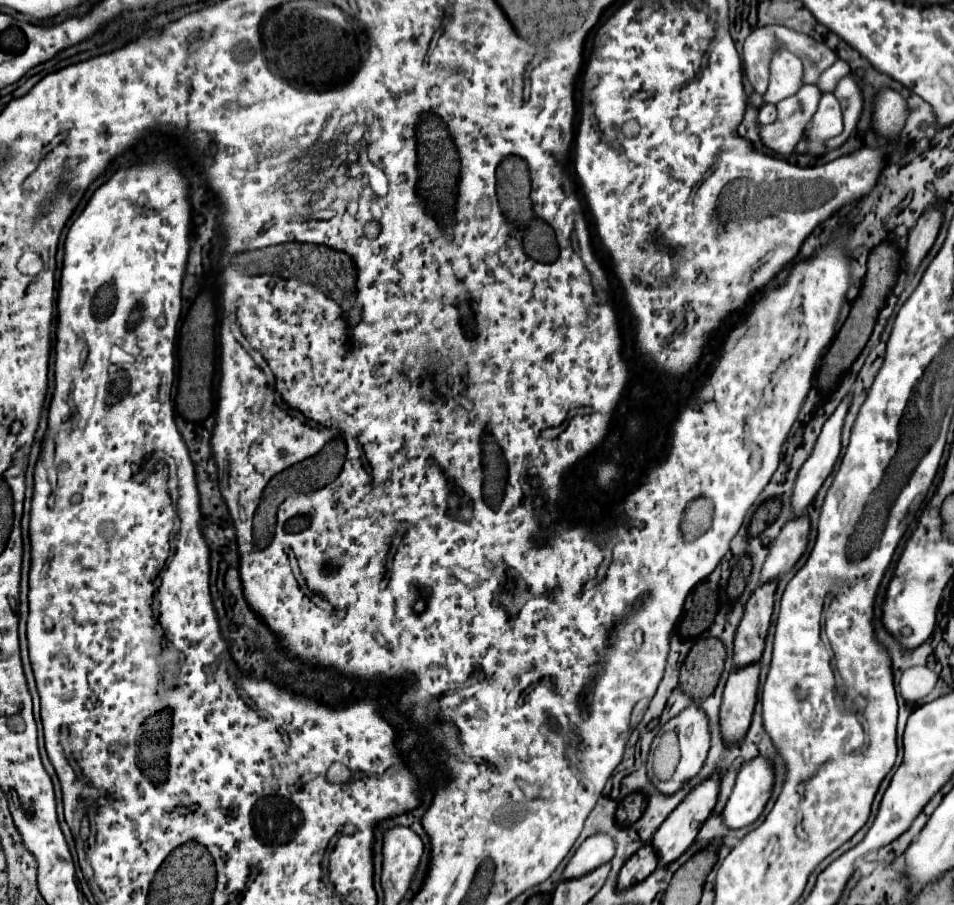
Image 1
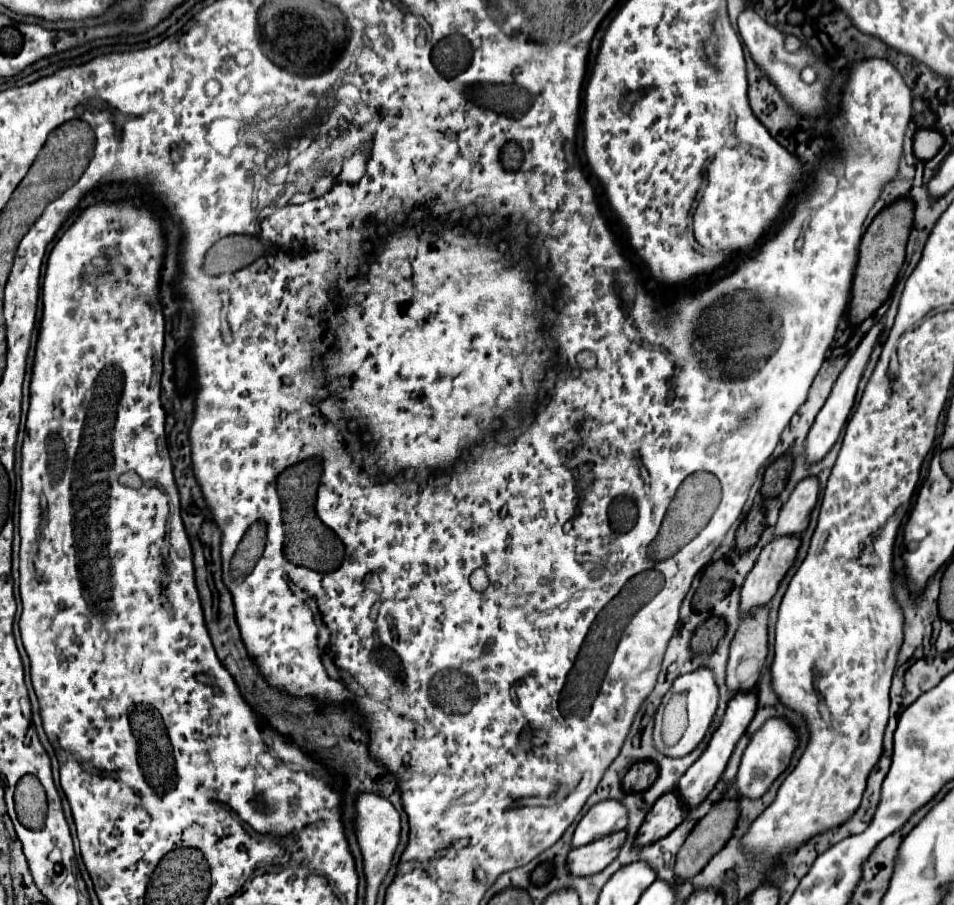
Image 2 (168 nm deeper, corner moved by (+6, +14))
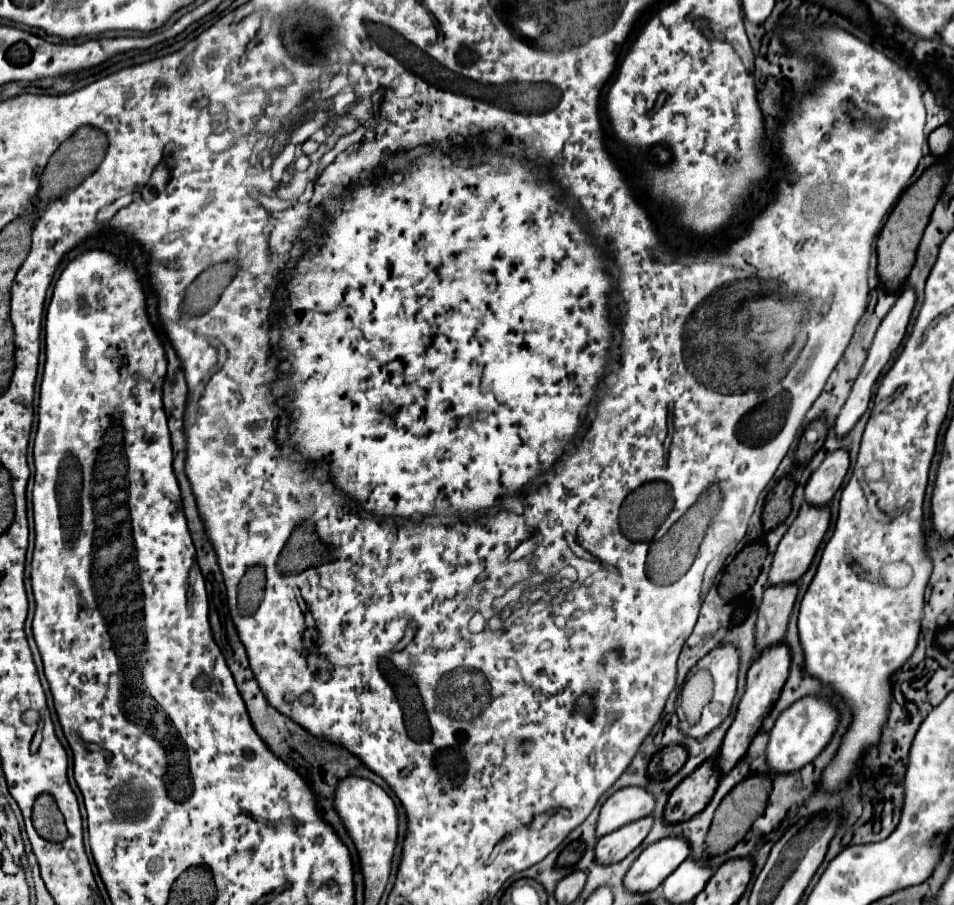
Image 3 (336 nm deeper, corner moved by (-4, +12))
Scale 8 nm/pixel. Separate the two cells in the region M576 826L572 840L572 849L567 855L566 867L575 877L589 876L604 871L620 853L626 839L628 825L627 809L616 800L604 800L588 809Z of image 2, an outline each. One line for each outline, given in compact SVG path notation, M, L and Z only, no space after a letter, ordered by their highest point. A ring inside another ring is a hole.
M604 800L588 809L576 826L572 849L586 846L590 842L625 831L628 825L627 809L616 800Z
M618 831L586 846L571 849L566 859L567 871L575 877L604 871L604 868L617 858L625 839L626 831Z

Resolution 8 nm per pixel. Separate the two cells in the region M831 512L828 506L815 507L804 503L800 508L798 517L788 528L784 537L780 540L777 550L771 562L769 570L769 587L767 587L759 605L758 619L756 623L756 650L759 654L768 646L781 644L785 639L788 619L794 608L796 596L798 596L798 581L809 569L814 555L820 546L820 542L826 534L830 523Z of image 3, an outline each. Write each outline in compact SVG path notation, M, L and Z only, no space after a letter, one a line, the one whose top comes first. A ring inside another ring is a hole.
M804 503L800 508L798 517L788 528L784 537L780 540L777 550L771 562L769 570L769 585L780 583L797 583L802 575L809 569L814 555L820 546L820 542L826 534L830 523L831 512L828 506L815 507L812 504Z
M780 583L767 587L759 605L756 623L756 650L759 654L768 646L785 639L788 619L798 596L798 583Z

